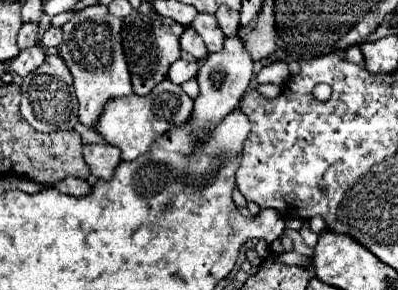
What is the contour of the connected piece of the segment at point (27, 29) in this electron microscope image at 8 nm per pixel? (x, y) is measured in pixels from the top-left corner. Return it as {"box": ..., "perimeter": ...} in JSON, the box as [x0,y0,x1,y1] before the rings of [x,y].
{"box":[17,23,39,49],"perimeter":[[[23,23],[21,31],[19,31],[19,37],[17,37],[19,49],[27,49],[27,47],[37,45],[37,41],[39,41],[37,33],[39,33],[39,25],[37,23]]]}

